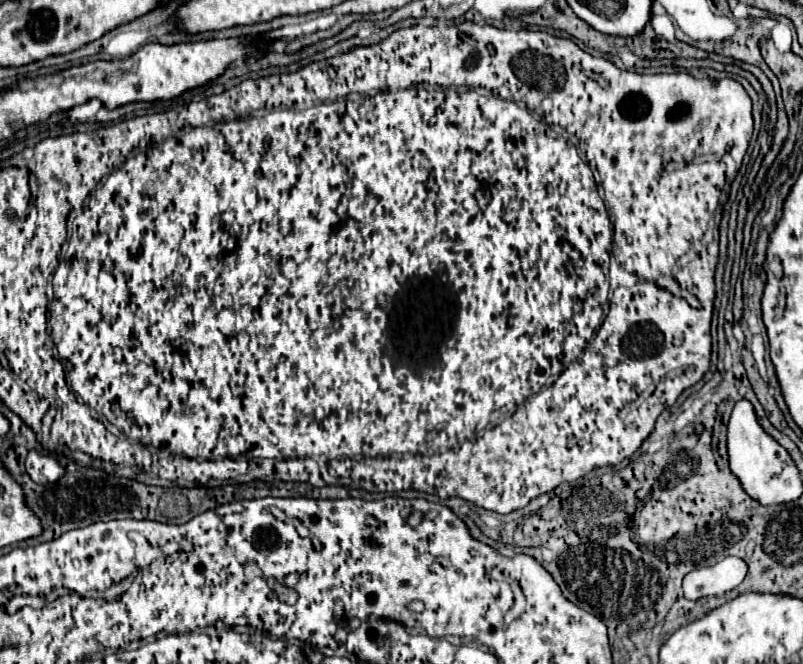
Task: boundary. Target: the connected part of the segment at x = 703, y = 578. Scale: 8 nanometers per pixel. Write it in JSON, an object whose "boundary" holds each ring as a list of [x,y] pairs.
{"boundary":[[[726,557],[720,563],[696,569],[684,577],[684,597],[698,599],[708,595],[724,595],[734,589],[746,575],[746,563],[738,557]]]}

